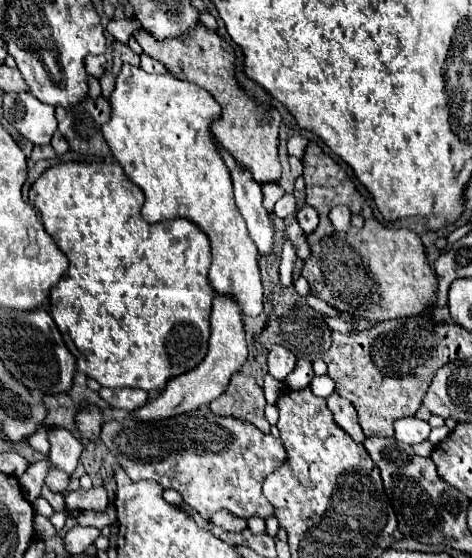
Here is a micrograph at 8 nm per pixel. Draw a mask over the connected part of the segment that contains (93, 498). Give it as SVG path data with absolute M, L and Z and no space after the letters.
M93 486L89 490L75 490L73 492L73 504L79 510L105 510L109 500L107 500L107 490L103 486Z

